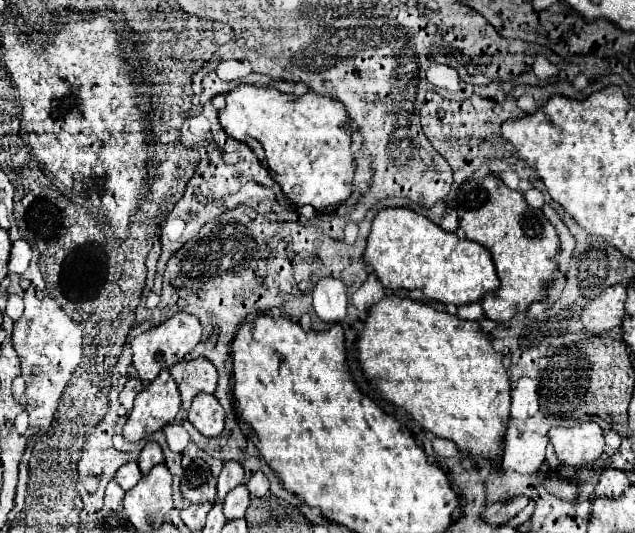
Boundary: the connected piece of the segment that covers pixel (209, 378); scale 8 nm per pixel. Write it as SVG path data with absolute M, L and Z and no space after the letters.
M206 357L180 361L178 365L170 367L170 375L178 383L184 409L190 409L190 403L198 393L202 391L214 393L216 383L218 383L218 371Z

